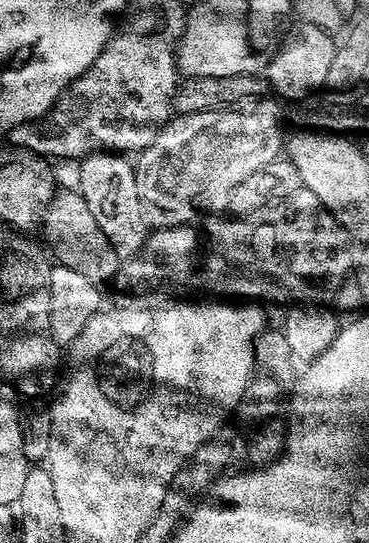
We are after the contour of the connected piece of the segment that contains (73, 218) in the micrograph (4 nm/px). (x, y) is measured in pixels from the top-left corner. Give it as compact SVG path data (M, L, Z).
M65 189L62 193L61 190L54 192L53 198L49 200L43 218L44 244L55 258L56 264L71 267L71 271L79 271L79 275L84 275L91 279L91 283L101 287L104 286L104 281L112 282L116 278L119 258L107 235L103 235L99 223L95 223L91 211L87 211L87 203L83 203L80 192L70 189Z

